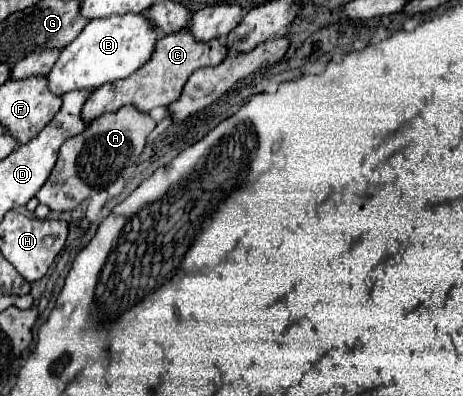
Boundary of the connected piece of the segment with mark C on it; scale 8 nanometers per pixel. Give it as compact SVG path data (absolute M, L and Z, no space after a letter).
M179 31L165 35L157 41L157 49L151 57L151 63L143 65L139 71L129 75L127 79L119 79L115 83L107 83L93 91L93 95L87 99L83 107L83 119L93 121L101 117L103 113L111 113L121 109L123 105L135 105L139 111L151 111L159 105L171 105L175 99L179 99L183 85L191 77L191 73L199 67L215 67L227 57L227 45L221 39L211 39L207 43L197 43L191 39L189 31Z

